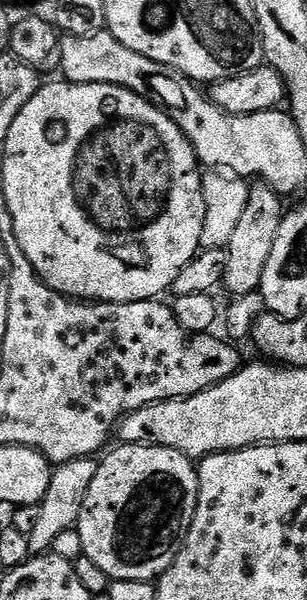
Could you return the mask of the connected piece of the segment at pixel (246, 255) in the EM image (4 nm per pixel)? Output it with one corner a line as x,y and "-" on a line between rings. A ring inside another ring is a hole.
256,182
249,187
246,210
242,210
242,219
239,220
238,226
234,226
234,234
230,234
230,242
226,246
228,261
222,284
225,289
228,287
232,291
233,297
245,296
246,293
259,289
262,274
266,270
266,262
270,262
270,250
274,250
274,238
278,238
278,230
286,215
284,204
282,197
266,183

